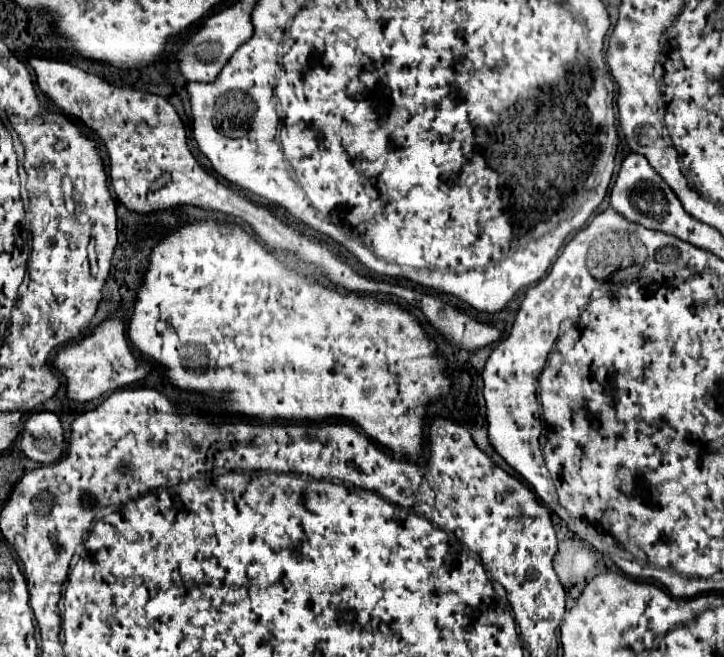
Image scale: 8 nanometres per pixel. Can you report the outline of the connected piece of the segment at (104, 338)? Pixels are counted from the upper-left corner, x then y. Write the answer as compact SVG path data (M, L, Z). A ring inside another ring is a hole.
M120 318L104 322L100 328L94 330L92 336L80 340L78 344L62 348L54 358L54 366L66 376L68 396L76 402L88 402L106 392L120 390L150 372L150 364L144 364L132 356Z

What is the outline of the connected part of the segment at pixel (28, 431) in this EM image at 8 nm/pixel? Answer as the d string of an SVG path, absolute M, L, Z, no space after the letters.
M36 412L32 414L20 438L22 450L30 460L52 464L64 452L64 428L60 418L52 412Z

